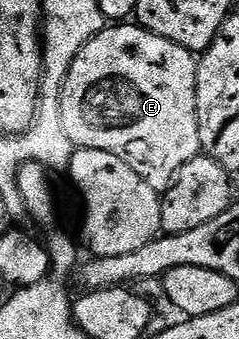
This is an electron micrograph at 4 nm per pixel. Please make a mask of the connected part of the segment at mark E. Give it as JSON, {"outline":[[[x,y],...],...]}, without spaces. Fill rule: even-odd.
{"outline":[[[137,24],[107,25],[74,57],[62,85],[68,140],[79,150],[112,152],[159,192],[188,160],[199,157],[195,55]]]}

